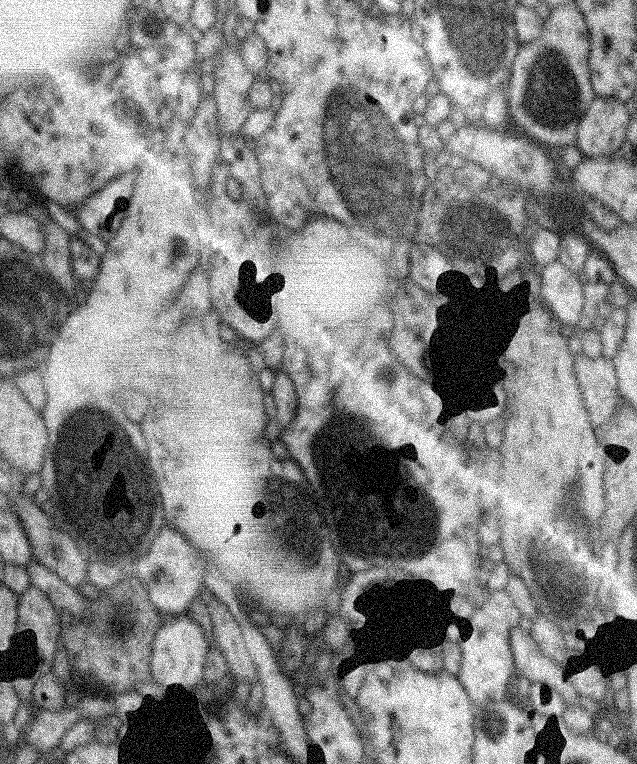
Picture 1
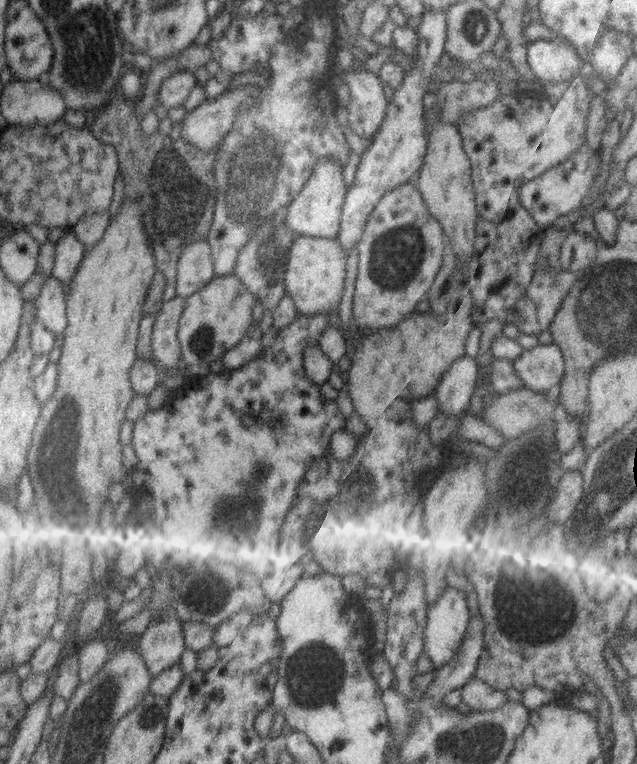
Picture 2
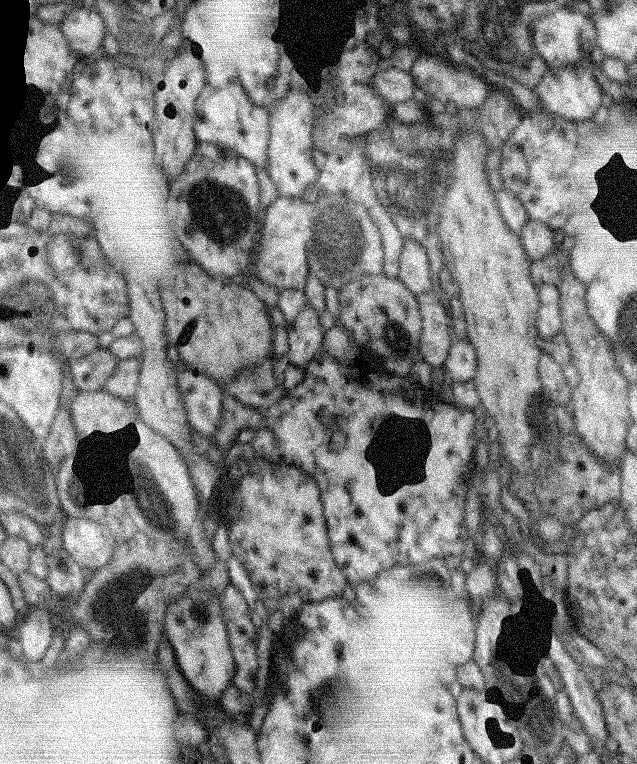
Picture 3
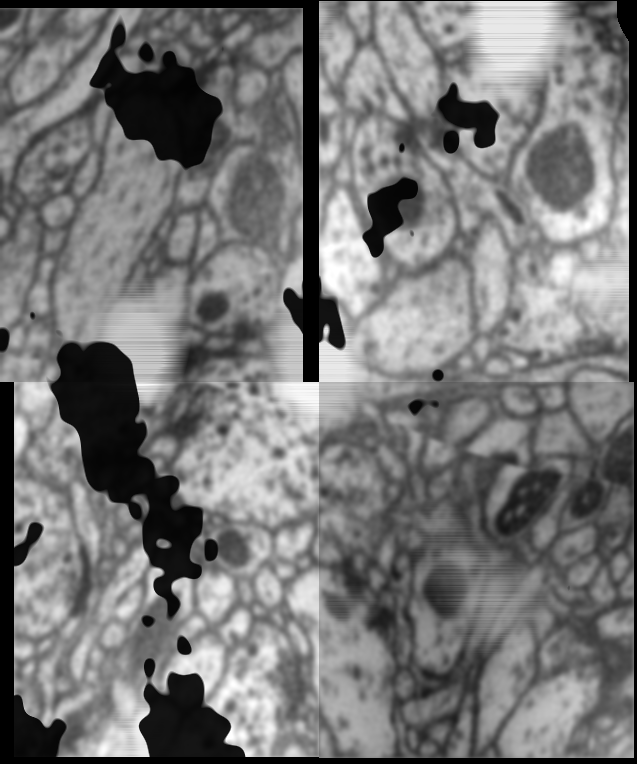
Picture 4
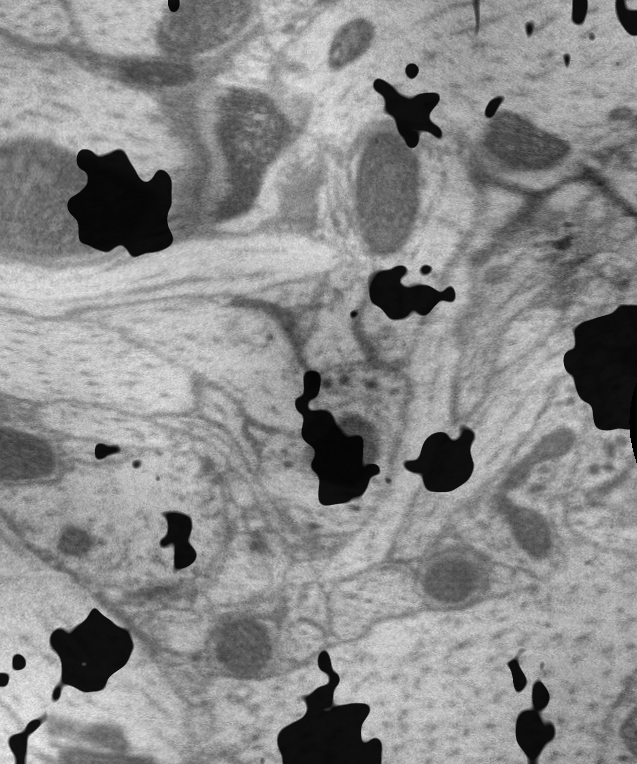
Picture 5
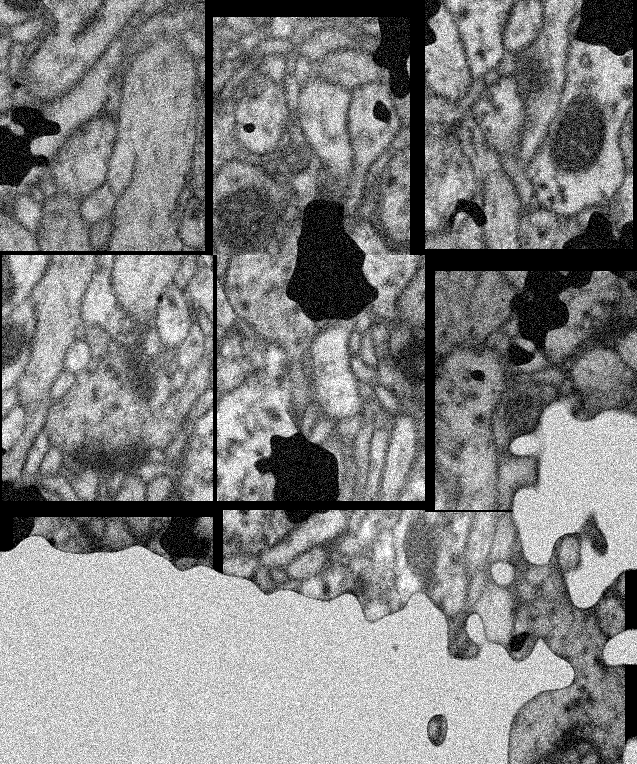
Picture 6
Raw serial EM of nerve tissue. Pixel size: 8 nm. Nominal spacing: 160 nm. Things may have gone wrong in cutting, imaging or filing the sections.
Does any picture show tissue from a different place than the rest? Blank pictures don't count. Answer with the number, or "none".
5

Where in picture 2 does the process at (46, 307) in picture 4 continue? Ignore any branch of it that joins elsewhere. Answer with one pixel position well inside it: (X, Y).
(51, 306)

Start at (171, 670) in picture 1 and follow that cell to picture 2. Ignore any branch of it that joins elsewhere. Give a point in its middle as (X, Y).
(447, 621)

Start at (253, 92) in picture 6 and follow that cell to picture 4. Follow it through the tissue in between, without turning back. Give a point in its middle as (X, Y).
(251, 84)

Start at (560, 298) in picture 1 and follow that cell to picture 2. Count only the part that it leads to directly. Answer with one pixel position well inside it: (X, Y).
(70, 252)

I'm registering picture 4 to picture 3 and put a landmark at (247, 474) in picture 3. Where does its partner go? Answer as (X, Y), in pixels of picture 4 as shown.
(391, 458)

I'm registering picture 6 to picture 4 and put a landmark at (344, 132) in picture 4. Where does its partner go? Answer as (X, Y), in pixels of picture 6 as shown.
(365, 172)

